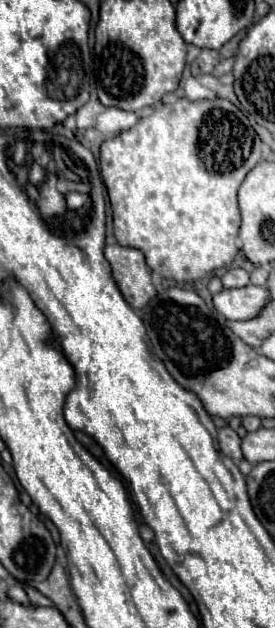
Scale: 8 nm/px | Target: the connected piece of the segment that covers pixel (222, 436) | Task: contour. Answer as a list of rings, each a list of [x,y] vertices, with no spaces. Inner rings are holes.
[[[231,427],[219,429],[219,443],[221,443],[221,453],[223,453],[223,455],[231,457],[233,461],[241,461],[241,459],[243,459],[241,437],[239,437]]]

